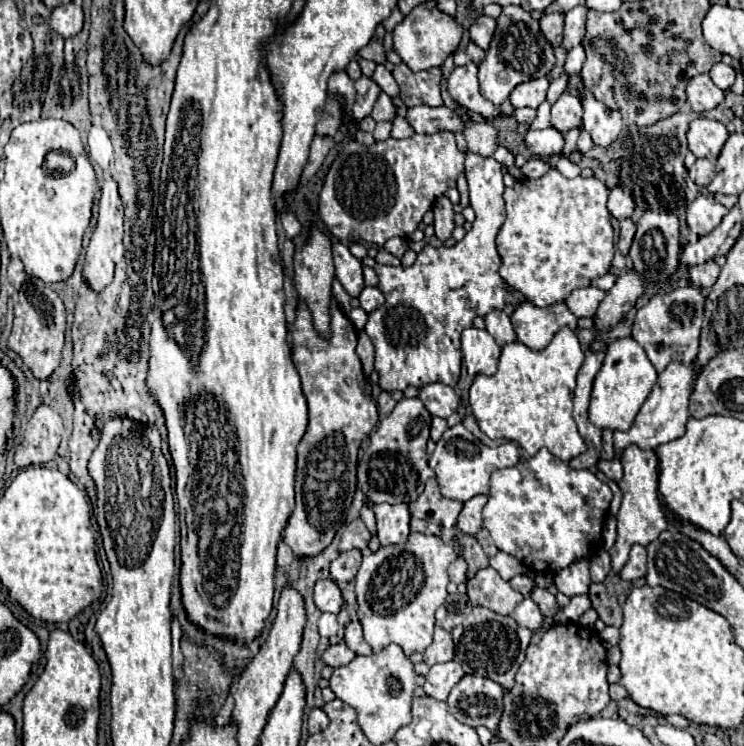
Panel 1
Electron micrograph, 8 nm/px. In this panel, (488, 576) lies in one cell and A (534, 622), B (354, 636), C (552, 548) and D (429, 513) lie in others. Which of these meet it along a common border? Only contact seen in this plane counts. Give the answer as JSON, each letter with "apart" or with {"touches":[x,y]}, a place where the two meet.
{"A":{"touches":[516,605]},"B":"apart","C":"apart","D":"apart"}

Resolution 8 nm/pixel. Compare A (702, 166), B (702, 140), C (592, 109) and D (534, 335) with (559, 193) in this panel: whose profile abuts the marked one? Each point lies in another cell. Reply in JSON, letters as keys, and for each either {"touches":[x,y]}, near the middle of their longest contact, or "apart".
{"A":"apart","B":"apart","C":"apart","D":{"touches":[545,306]}}

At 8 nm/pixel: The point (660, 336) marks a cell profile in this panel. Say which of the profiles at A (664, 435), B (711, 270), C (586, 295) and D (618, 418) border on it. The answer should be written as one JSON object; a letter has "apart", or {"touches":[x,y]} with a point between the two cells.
{"A":{"touches":[675,361]},"B":{"touches":[697,287]},"C":"apart","D":{"touches":[646,354]}}

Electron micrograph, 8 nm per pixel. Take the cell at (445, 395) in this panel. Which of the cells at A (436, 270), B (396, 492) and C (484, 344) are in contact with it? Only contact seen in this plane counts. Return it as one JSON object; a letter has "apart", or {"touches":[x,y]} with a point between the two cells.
{"A":{"touches":[440,382]},"B":{"touches":[424,406]},"C":"apart"}

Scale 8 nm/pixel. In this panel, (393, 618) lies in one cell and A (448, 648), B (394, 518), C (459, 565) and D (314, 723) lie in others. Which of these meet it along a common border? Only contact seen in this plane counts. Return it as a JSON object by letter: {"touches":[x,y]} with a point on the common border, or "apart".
{"A":{"touches":[431,640]},"B":{"touches":[397,544]},"C":{"touches":[448,567]},"D":"apart"}

